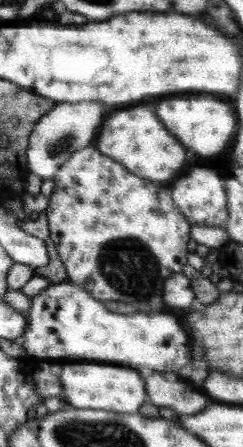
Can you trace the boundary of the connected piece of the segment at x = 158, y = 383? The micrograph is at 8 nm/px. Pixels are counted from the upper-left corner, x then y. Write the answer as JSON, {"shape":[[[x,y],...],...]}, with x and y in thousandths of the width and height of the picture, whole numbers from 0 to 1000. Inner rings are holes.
{"shape":[[[605,834],[593,843],[613,897],[646,911],[695,911],[728,928],[794,928],[868,902],[827,875],[786,875],[753,857],[704,857],[663,834]]]}

